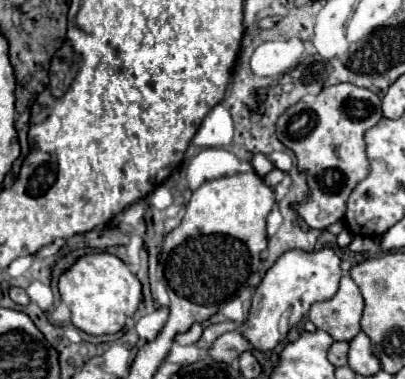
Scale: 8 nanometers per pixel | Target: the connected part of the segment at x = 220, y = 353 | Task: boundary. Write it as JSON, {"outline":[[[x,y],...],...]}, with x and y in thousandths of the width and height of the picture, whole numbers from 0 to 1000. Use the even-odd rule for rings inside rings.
{"outline":[[[570,873],[570,879],[551,879],[546,889],[536,889],[536,900],[511,921],[511,931],[536,953],[570,958],[610,921],[620,921],[610,894],[590,873]]]}

